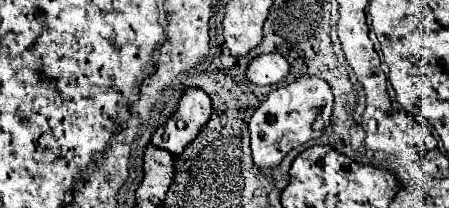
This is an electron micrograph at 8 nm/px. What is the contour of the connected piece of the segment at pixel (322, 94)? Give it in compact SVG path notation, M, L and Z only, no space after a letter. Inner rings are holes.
M301 75L295 83L271 91L249 121L251 151L255 163L259 167L277 167L291 149L321 137L323 129L329 125L331 111L333 111L331 87L327 81L315 75Z

